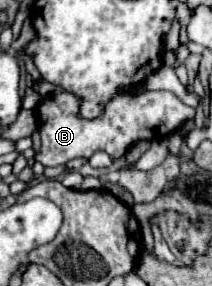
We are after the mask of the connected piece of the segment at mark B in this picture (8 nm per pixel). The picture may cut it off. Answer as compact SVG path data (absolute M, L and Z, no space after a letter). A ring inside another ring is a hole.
M55 91L37 103L35 113L41 133L41 151L35 153L35 161L45 167L59 167L77 157L89 159L95 151L107 151L111 159L119 161L137 141L153 141L159 137L159 131L161 137L169 137L195 115L195 109L181 103L181 99L171 91L145 91L143 95L117 95L109 101L103 117L81 121L77 117L77 99L71 93Z

